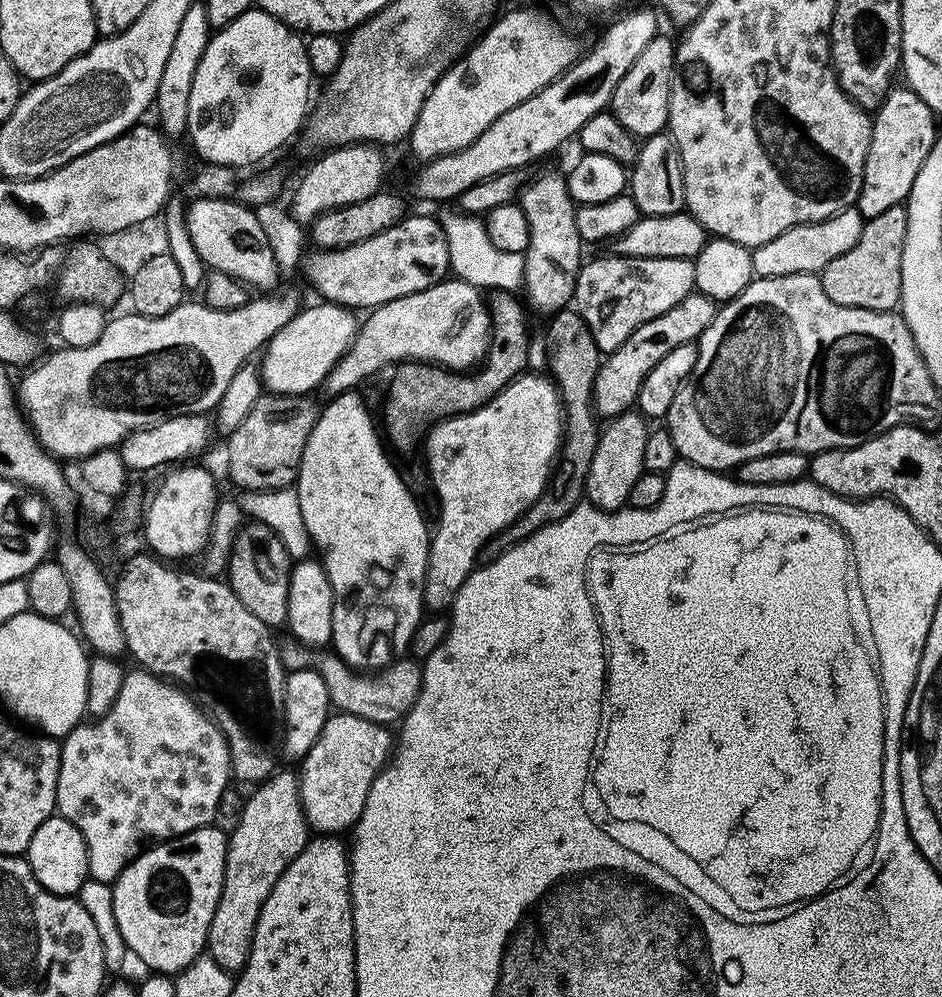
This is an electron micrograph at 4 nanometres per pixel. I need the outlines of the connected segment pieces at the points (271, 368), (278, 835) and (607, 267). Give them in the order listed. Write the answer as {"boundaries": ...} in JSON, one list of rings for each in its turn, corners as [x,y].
{"boundaries":[[[[316,303],[320,304],[303,307],[265,345],[260,373],[261,383],[268,392],[289,393],[291,396],[309,395],[310,390],[327,379],[330,370],[352,344],[358,327],[355,313],[343,305]]],[[[277,770],[255,785],[251,792],[252,797],[245,802],[232,832],[230,828],[222,894],[214,918],[210,918],[206,945],[207,955],[212,956],[222,970],[233,974],[239,974],[250,958],[256,923],[270,890],[274,890],[274,882],[282,878],[286,866],[302,854],[310,839],[308,820],[300,801],[300,781],[295,771]]],[[[607,254],[601,260],[592,260],[583,265],[576,273],[576,290],[574,308],[589,327],[594,342],[601,353],[607,354],[618,350],[642,322],[650,322],[650,318],[658,318],[658,314],[666,314],[670,306],[678,306],[682,298],[693,295],[696,286],[696,266],[692,260],[682,258],[630,258]]]]}

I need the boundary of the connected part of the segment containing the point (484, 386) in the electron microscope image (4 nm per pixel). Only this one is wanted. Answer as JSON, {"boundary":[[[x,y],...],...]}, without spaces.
{"boundary":[[[496,292],[488,302],[492,339],[481,368],[472,373],[455,372],[424,361],[401,361],[395,365],[384,400],[382,428],[387,443],[400,452],[410,451],[429,425],[449,416],[473,412],[492,400],[517,376],[525,375],[528,364],[528,316],[517,295]]]}

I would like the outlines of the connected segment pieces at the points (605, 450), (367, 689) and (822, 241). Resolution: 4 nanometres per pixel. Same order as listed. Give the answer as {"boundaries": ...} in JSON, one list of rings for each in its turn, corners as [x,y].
{"boundaries":[[[[629,410],[621,416],[613,416],[603,425],[598,446],[594,450],[594,458],[590,461],[590,470],[584,479],[584,495],[587,503],[604,512],[619,512],[630,498],[630,489],[643,474],[644,463],[642,453],[646,447],[646,438],[650,431],[645,417],[639,411]]],[[[329,654],[321,664],[318,664],[318,670],[324,675],[331,707],[354,714],[358,718],[366,718],[375,724],[399,725],[404,715],[414,706],[424,677],[421,661],[408,659],[397,659],[375,674],[357,674],[349,668],[346,661],[335,654]]],[[[844,208],[830,218],[819,220],[813,224],[799,224],[782,234],[778,238],[770,238],[762,246],[751,249],[752,271],[757,277],[761,276],[789,276],[795,272],[811,272],[819,274],[826,266],[826,262],[834,262],[838,254],[846,254],[864,229],[865,219],[855,208]]]]}

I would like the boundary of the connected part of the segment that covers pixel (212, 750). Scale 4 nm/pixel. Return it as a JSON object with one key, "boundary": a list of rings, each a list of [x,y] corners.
{"boundary":[[[135,671],[125,675],[122,690],[118,690],[118,698],[114,698],[114,706],[105,716],[77,724],[60,745],[56,812],[82,834],[88,851],[89,877],[105,886],[115,882],[146,846],[209,827],[215,821],[212,819],[220,808],[228,780],[233,779],[228,743],[211,716],[183,687],[153,672]]]}

